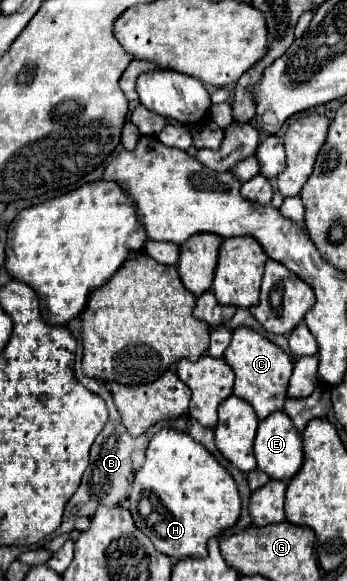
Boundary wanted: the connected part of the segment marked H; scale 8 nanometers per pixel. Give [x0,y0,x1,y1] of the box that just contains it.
[128,428,240,560]

